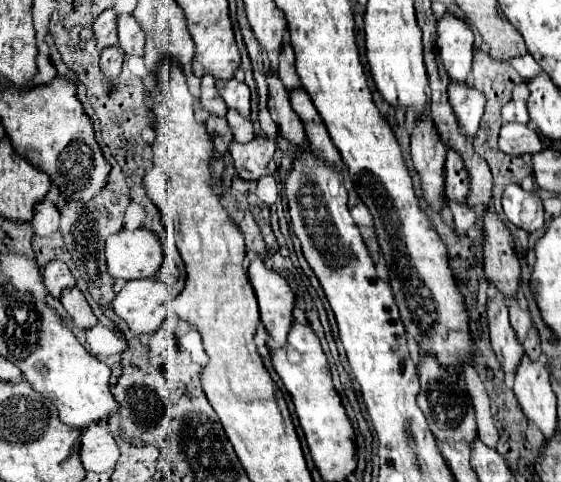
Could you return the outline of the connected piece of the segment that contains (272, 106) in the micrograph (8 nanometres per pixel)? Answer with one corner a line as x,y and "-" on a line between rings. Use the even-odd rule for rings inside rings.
274,69
268,71
266,83
268,83
268,111
270,111
272,119
280,127
282,137
286,137
294,145
300,145
306,137
304,125
302,125
298,113
292,109
288,91
282,85
282,81

